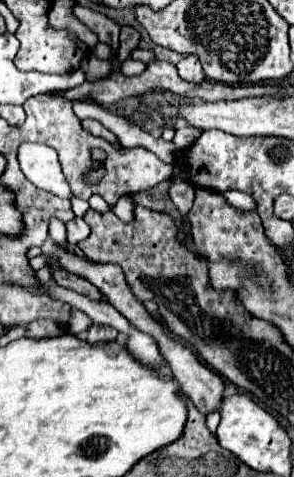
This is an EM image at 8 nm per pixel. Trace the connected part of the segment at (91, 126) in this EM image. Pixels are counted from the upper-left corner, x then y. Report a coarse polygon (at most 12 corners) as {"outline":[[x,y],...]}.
{"outline":[[83,119],[81,127],[91,135],[119,143],[111,131],[97,119]]}

